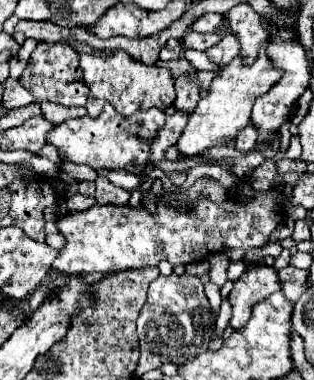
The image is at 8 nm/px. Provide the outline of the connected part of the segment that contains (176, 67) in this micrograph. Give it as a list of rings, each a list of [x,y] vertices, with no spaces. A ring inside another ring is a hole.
[[[182,57],[182,59],[176,59],[176,61],[158,61],[158,65],[162,65],[162,67],[168,67],[170,71],[172,71],[172,75],[174,75],[174,79],[176,79],[176,75],[184,75],[184,71],[188,71],[188,67],[190,67],[190,63]]]

